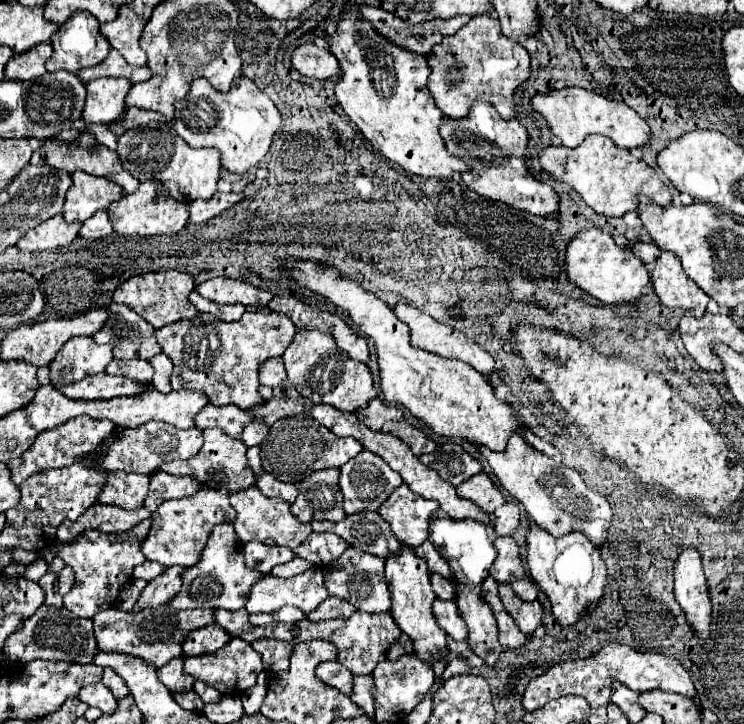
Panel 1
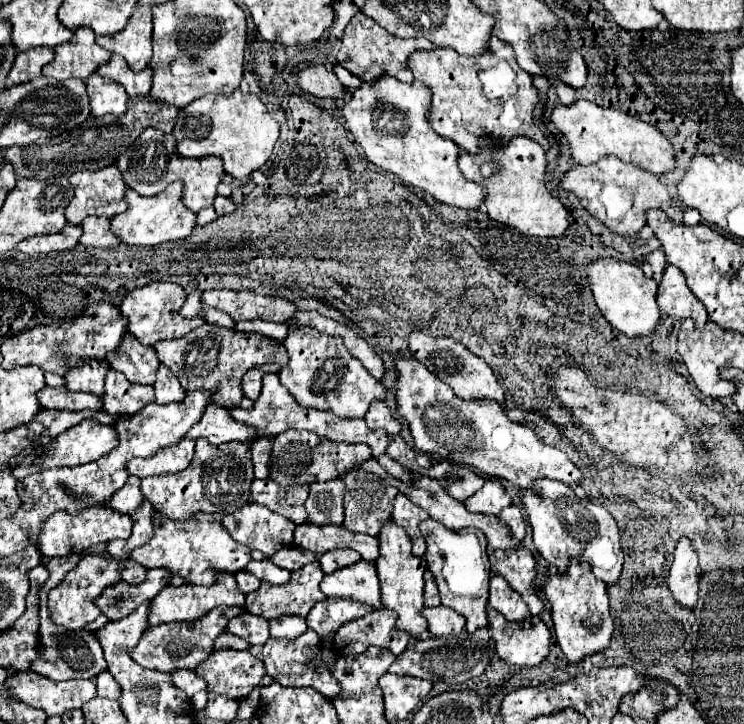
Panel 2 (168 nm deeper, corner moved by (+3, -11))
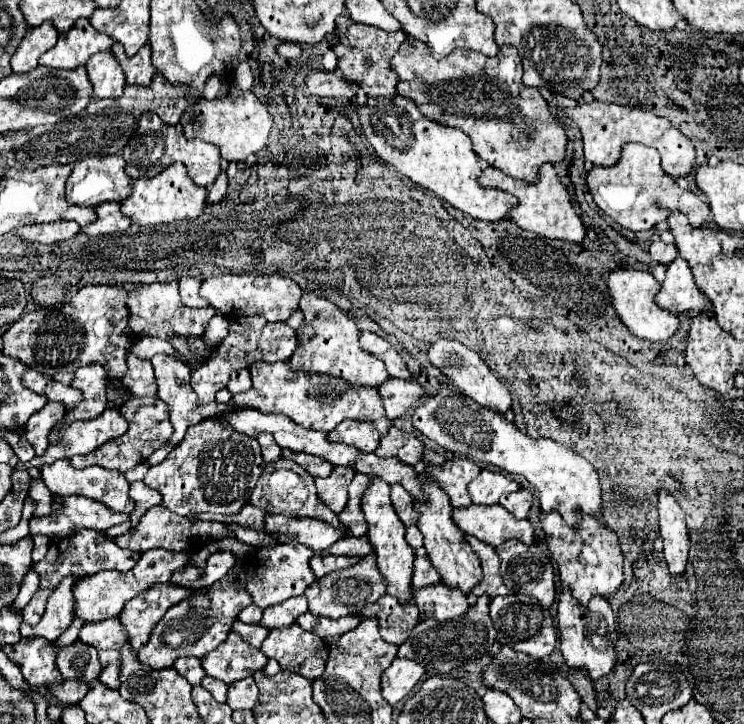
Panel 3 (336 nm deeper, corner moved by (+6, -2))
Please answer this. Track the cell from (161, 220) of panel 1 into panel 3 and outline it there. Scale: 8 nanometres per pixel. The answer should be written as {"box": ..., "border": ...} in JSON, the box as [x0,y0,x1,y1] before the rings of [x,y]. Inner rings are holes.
{"box":[120,164,206,226],"border":[[[172,164],[154,178],[134,180],[132,194],[120,204],[120,210],[136,226],[158,226],[158,224],[170,224],[174,220],[198,218],[204,210],[204,204],[206,204],[206,190],[202,190],[190,180],[186,166]]]}

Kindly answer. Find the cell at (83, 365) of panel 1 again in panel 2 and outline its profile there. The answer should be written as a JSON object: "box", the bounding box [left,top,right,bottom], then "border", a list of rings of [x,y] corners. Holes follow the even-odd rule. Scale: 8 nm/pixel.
{"box":[65,361,109,395],"border":[[[85,361],[83,367],[75,367],[71,371],[67,371],[65,381],[67,381],[67,389],[69,391],[89,391],[95,395],[103,395],[103,383],[105,383],[105,375],[109,371],[109,363],[107,361]]]}

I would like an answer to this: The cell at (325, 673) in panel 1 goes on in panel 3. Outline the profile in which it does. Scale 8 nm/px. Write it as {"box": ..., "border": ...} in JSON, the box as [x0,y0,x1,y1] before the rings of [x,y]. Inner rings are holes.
{"box":[260,624,328,680],"border":[[[298,624],[270,630],[260,650],[274,658],[282,670],[296,672],[308,680],[320,678],[328,660],[328,648],[322,638],[302,630]]]}

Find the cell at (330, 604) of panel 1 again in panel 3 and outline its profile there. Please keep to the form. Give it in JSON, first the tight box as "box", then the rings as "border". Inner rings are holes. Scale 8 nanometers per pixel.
{"box":[306,554,386,620],"border":[[[374,554],[364,556],[352,568],[338,570],[334,574],[328,574],[326,578],[316,580],[314,586],[310,586],[310,590],[306,590],[310,612],[314,616],[326,616],[332,620],[338,620],[338,618],[348,616],[348,614],[358,614],[358,610],[362,610],[362,606],[376,602],[384,594],[386,594],[386,582],[382,582],[382,576],[378,574]]]}

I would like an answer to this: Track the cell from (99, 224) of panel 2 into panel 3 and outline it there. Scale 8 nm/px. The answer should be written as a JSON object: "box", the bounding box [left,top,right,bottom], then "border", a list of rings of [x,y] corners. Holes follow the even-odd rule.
{"box":[82,202,130,236],"border":[[[104,202],[96,206],[96,220],[82,228],[88,236],[106,236],[114,232],[124,232],[130,226],[130,220],[120,212],[118,202]]]}

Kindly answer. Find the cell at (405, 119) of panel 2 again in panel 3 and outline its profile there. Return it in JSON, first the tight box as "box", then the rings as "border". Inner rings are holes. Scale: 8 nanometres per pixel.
{"box":[356,94,514,222],"border":[[[398,94],[392,100],[368,96],[366,106],[358,106],[356,112],[362,130],[368,136],[368,144],[384,162],[394,166],[412,182],[428,188],[454,208],[486,222],[498,222],[500,218],[506,218],[508,210],[514,206],[514,198],[510,194],[482,188],[478,184],[482,168],[470,146],[470,138],[462,130],[422,116],[414,102]]]}

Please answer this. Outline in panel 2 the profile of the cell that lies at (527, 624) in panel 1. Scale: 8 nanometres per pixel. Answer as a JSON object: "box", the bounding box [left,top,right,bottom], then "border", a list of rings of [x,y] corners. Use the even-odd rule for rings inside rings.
{"box":[487,575,529,621],"border":[[[491,575],[489,581],[489,601],[487,607],[497,609],[501,615],[505,615],[509,621],[521,621],[529,619],[529,609],[521,595],[509,587],[509,583],[501,575]]]}

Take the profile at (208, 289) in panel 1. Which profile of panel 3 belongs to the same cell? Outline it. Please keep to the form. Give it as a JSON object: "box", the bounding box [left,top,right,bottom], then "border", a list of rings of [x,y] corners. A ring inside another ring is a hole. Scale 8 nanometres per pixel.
{"box":[200,276,302,322],"border":[[[216,276],[202,282],[200,296],[210,302],[220,314],[228,318],[240,318],[240,316],[254,316],[260,314],[268,322],[284,322],[288,320],[296,310],[302,296],[300,286],[282,276]]]}

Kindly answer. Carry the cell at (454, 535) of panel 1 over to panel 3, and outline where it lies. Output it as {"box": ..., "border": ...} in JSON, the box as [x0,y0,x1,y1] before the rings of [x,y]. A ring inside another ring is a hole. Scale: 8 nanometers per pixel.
{"box":[414,476,482,596],"border":[[[428,476],[428,482],[426,482],[426,498],[430,498],[430,502],[414,502],[414,506],[416,506],[418,514],[420,514],[418,528],[420,528],[422,536],[424,536],[424,548],[428,550],[428,558],[430,558],[432,566],[438,570],[438,574],[442,578],[442,584],[446,584],[450,588],[458,588],[466,596],[470,596],[472,588],[482,582],[480,558],[468,546],[466,534],[450,518],[448,494],[444,494],[442,488],[430,476]]]}

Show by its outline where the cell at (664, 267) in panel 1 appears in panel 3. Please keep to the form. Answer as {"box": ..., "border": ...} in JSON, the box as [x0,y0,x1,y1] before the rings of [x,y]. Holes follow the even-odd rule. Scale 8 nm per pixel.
{"box":[656,258,712,314],"border":[[[676,258],[668,266],[666,280],[656,294],[656,304],[664,310],[670,310],[672,314],[712,310],[706,296],[696,288],[688,262],[684,258]]]}

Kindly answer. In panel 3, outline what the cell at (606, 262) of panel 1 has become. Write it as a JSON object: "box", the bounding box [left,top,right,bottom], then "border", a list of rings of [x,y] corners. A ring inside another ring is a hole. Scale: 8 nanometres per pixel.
{"box":[608,268,678,342],"border":[[[624,268],[624,270],[616,270],[608,276],[608,296],[610,296],[612,308],[616,310],[618,318],[628,326],[628,330],[634,336],[652,340],[652,342],[664,342],[678,330],[676,316],[656,306],[654,296],[658,290],[660,290],[660,282],[650,272]]]}

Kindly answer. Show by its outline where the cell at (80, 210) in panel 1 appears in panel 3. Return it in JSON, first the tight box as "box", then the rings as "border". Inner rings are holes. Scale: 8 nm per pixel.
{"box":[66,156,130,208],"border":[[[106,156],[106,158],[82,158],[74,164],[72,174],[66,184],[66,200],[74,206],[90,206],[96,208],[102,202],[122,202],[130,196],[130,178],[124,172],[122,156]]]}

